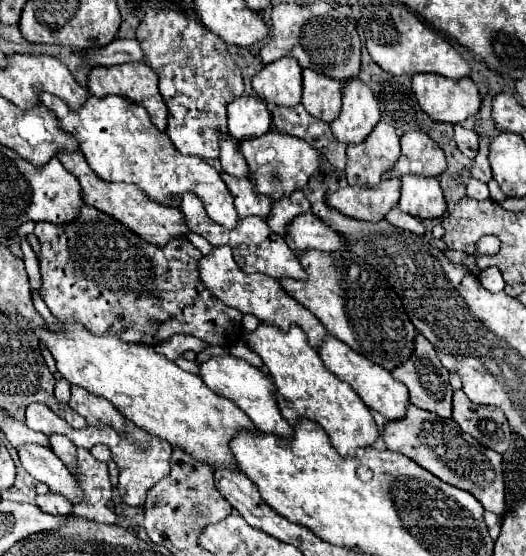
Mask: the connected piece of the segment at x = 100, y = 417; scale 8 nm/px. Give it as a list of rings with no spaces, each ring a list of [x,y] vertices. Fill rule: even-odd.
[[[71,386],[69,406],[73,410],[77,410],[87,420],[89,426],[101,422],[101,424],[113,426],[117,432],[121,432],[125,428],[125,418],[109,400],[105,400],[103,396],[95,396],[95,394],[83,390],[81,386]]]

